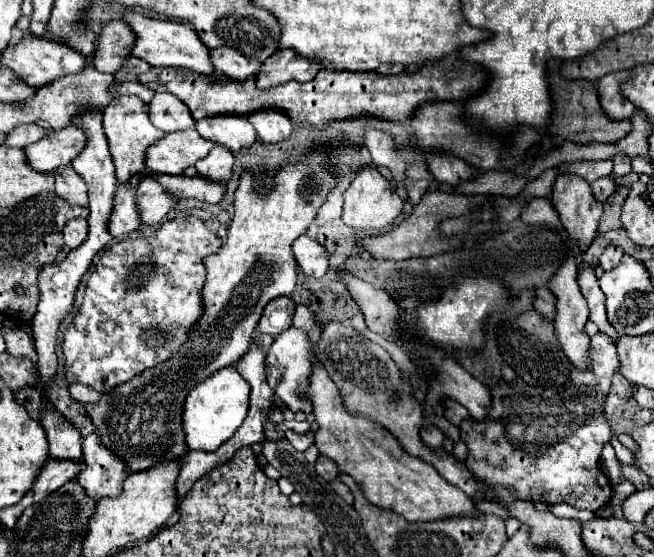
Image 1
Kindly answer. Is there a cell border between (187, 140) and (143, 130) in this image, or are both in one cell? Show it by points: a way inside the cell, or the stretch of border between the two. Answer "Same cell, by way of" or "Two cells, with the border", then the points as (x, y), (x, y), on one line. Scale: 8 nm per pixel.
Two cells, with the border (147, 171), (146, 152), (150, 150), (150, 148), (152, 148), (152, 146), (155, 143), (158, 143), (164, 137), (164, 134)

